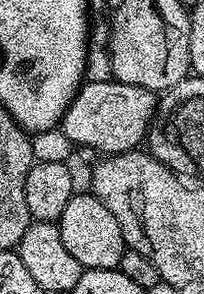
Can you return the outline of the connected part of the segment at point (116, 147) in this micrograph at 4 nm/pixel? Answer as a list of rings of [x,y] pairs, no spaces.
[[[115,79],[102,82],[88,81],[81,84],[74,99],[69,103],[68,110],[64,113],[62,122],[64,137],[68,141],[73,141],[73,146],[92,148],[100,155],[131,153],[139,150],[148,136],[148,124],[152,122],[152,117],[156,114],[157,100],[157,94],[153,90],[127,85]]]

